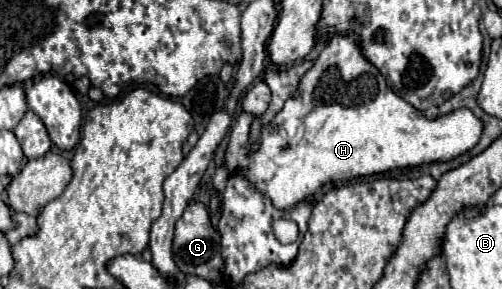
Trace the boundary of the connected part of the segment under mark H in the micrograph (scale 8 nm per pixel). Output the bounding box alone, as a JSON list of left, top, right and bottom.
[223,34,483,210]

